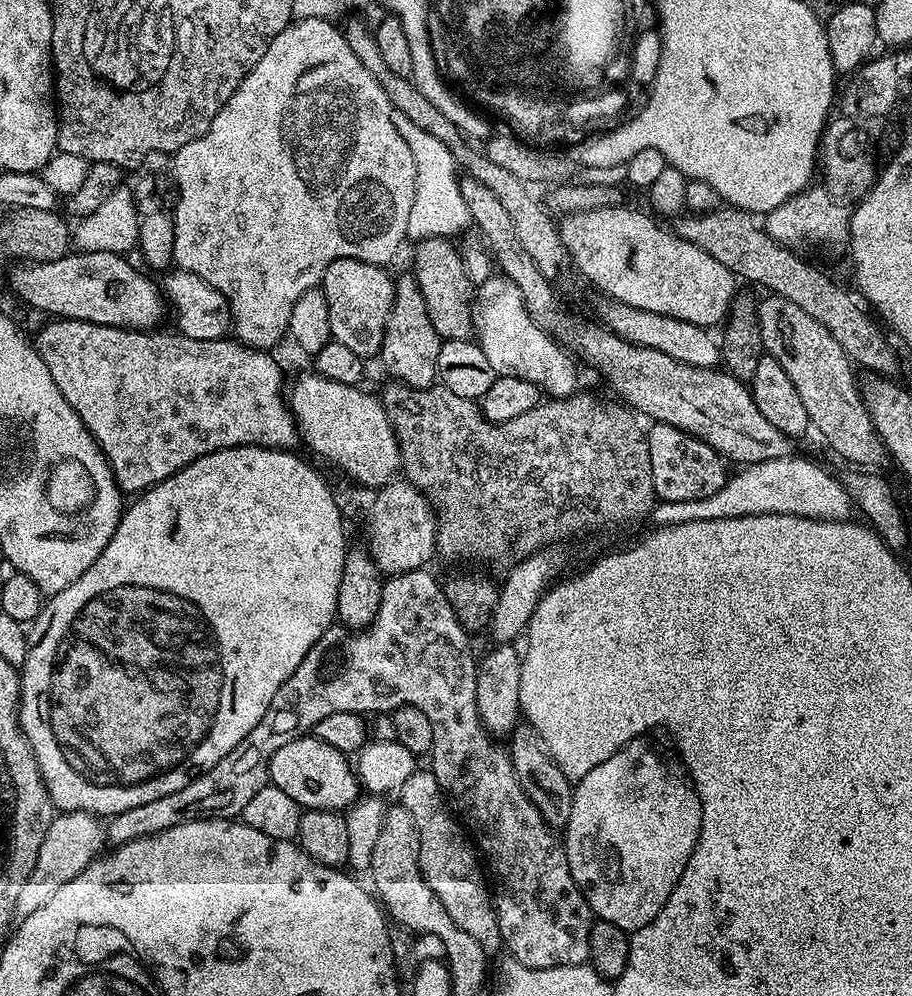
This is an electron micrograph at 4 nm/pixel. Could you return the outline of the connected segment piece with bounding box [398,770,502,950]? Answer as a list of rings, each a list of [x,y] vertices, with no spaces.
[[[430,770],[413,772],[399,788],[398,800],[406,810],[410,810],[414,826],[418,826],[420,873],[436,898],[442,902],[442,906],[446,906],[446,914],[450,914],[452,921],[484,949],[499,949],[502,944],[500,927],[496,921],[489,885],[488,888],[484,885],[485,873],[482,871],[477,849],[466,835],[461,821],[454,815],[444,789],[436,781],[436,775]]]

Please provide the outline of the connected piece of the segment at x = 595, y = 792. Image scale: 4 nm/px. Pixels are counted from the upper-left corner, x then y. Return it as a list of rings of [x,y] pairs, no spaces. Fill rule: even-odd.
[[[644,738],[632,740],[625,748],[618,750],[610,758],[606,758],[606,762],[594,766],[594,770],[590,770],[590,774],[575,781],[572,790],[570,818],[562,832],[562,843],[570,866],[570,874],[580,888],[580,893],[592,907],[593,917],[596,920],[610,922],[629,934],[637,932],[642,926],[650,923],[660,913],[662,906],[666,906],[674,886],[678,886],[678,878],[682,878],[682,870],[686,870],[686,866],[690,862],[690,854],[694,854],[694,846],[698,842],[698,834],[702,830],[702,802],[698,798],[696,789],[692,787],[685,769],[679,763],[671,764],[666,757],[659,756],[646,741],[647,739]]]

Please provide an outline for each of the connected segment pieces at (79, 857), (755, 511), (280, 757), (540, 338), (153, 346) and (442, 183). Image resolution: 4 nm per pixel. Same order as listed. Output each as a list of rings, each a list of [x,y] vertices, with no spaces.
[[[60,812],[53,815],[50,830],[46,838],[42,838],[38,862],[34,862],[34,870],[30,878],[26,878],[26,886],[22,886],[22,894],[18,894],[16,916],[23,918],[46,906],[46,902],[54,898],[58,886],[66,886],[70,878],[78,878],[78,874],[82,874],[82,870],[86,870],[105,848],[106,828],[101,817],[93,816],[91,812]]]
[[[793,454],[782,458],[770,458],[770,462],[758,462],[741,467],[737,476],[729,475],[722,490],[706,498],[690,502],[666,502],[660,500],[653,507],[650,517],[656,528],[678,526],[682,522],[738,518],[739,516],[801,516],[804,520],[847,521],[854,505],[843,483],[836,480],[820,464]]]
[[[315,734],[297,736],[286,742],[286,746],[270,758],[268,779],[278,790],[290,794],[290,798],[294,798],[294,802],[298,802],[304,810],[321,808],[340,812],[351,808],[362,796],[362,785],[353,761],[334,746],[322,742]]]
[[[503,274],[489,275],[481,281],[474,292],[472,306],[474,339],[480,345],[486,362],[494,366],[502,376],[519,376],[532,368],[530,378],[541,393],[552,398],[573,395],[576,388],[577,361],[547,331],[540,328],[532,314],[526,308],[523,295],[514,281]]]
[[[63,318],[53,319],[40,332],[40,337],[35,337],[34,343],[40,349],[42,362],[46,362],[46,370],[50,370],[50,378],[54,378],[54,386],[62,390],[62,398],[74,406],[78,418],[86,426],[89,434],[98,442],[98,446],[108,459],[108,465],[116,479],[116,484],[121,493],[139,494],[153,488],[158,482],[170,478],[174,473],[186,467],[190,462],[202,458],[211,452],[217,452],[223,448],[239,448],[241,444],[246,446],[258,446],[259,448],[283,448],[295,449],[298,444],[296,422],[288,407],[286,399],[286,380],[280,373],[280,364],[267,351],[259,348],[249,348],[235,338],[222,340],[199,340],[189,336],[180,335],[179,331],[160,332],[161,330],[137,330],[134,328],[115,328],[105,324],[94,322],[82,322],[81,320],[66,320]]]
[[[393,111],[392,121],[394,126],[398,126],[398,134],[406,138],[406,146],[410,146],[410,154],[414,154],[416,167],[414,206],[410,206],[407,239],[419,242],[432,237],[456,238],[456,235],[473,221],[460,193],[461,177],[458,175],[454,154],[450,152],[445,142],[440,142],[438,138],[424,132],[422,127],[416,126],[406,118],[406,115]]]

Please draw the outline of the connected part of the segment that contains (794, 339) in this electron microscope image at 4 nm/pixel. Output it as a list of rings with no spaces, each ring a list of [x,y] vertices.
[[[773,294],[764,297],[764,301],[759,301],[756,317],[760,323],[765,353],[774,357],[778,366],[786,370],[790,382],[794,382],[794,390],[798,390],[798,398],[802,398],[802,406],[806,406],[811,427],[824,435],[825,442],[842,459],[852,463],[849,465],[859,465],[856,464],[859,460],[864,466],[882,463],[884,458],[886,460],[884,443],[874,430],[874,422],[852,374],[854,364],[846,350],[822,323],[810,318],[797,303]]]

